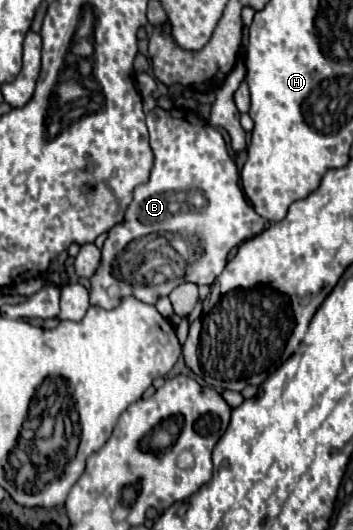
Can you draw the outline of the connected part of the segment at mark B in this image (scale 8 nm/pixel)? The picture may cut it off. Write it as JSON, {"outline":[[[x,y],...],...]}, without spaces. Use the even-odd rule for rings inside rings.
{"outline":[[[154,108],[146,114],[146,126],[150,130],[150,146],[154,150],[154,168],[148,184],[140,184],[134,190],[134,200],[126,210],[126,220],[122,224],[116,224],[108,240],[102,248],[102,264],[98,272],[92,276],[90,284],[90,304],[100,308],[114,308],[118,304],[118,298],[112,302],[108,296],[108,288],[116,286],[120,290],[120,298],[134,296],[136,300],[142,300],[146,304],[154,304],[160,296],[168,296],[176,286],[184,282],[192,282],[196,286],[214,284],[214,280],[220,276],[220,272],[226,266],[228,252],[248,238],[254,238],[264,230],[264,220],[254,212],[254,208],[248,206],[244,192],[238,184],[238,168],[234,160],[228,154],[224,136],[220,130],[210,126],[204,118],[192,114],[192,112],[178,112],[178,110],[164,110]],[[194,194],[202,198],[200,208],[194,204]],[[196,234],[198,242],[192,242],[192,258],[184,258],[172,244],[168,244],[170,238],[188,238]]]}

